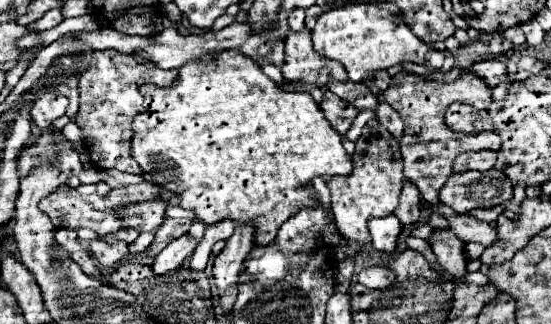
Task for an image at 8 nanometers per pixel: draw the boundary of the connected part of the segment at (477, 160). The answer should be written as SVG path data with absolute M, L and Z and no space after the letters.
M479 150L479 152L463 152L459 158L455 158L453 172L467 172L467 170L491 170L497 160L495 150Z

